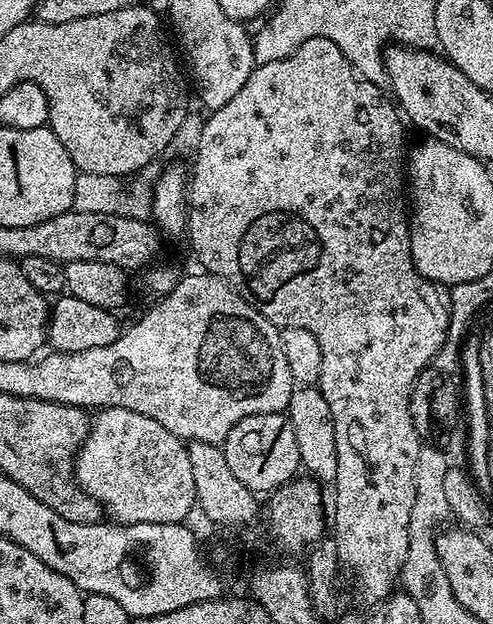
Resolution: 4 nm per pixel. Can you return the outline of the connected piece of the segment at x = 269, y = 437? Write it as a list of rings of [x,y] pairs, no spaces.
[[[282,412],[273,414],[253,414],[249,418],[241,418],[233,430],[222,442],[225,462],[229,462],[229,470],[253,493],[274,493],[284,484],[296,479],[300,471],[297,437],[293,434],[293,426],[289,418]]]

